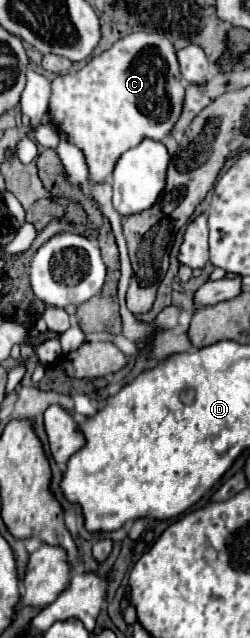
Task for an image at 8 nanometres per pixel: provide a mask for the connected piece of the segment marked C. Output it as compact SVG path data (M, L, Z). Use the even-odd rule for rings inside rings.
M140 31L122 37L108 51L104 51L98 57L92 57L80 71L58 75L52 81L50 115L54 119L56 129L64 131L70 137L70 141L84 151L90 169L90 181L98 183L108 177L108 173L114 169L116 159L124 151L136 147L144 137L156 141L164 139L182 111L182 99L184 87L180 83L174 45L160 33Z

